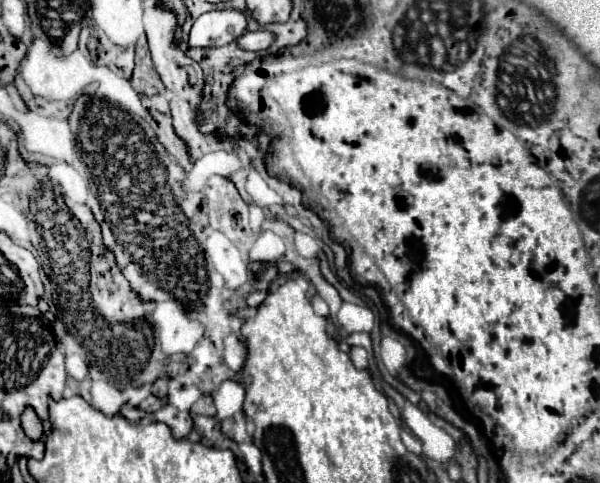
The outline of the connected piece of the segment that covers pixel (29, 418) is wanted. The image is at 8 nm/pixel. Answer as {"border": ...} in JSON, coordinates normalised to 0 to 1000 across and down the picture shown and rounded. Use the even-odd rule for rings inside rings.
{"border":[[[53,847],[40,851],[40,859],[37,859],[37,884],[40,884],[40,892],[43,892],[43,901],[50,909],[57,909],[57,913],[70,909],[70,876],[63,872],[63,863],[60,863],[60,855]]]}

